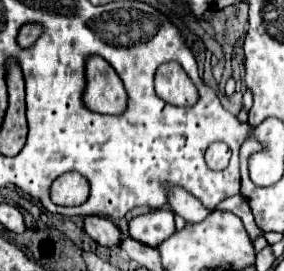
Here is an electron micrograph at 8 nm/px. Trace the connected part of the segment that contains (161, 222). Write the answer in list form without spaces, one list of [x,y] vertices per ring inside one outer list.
[[[169,208],[151,210],[149,214],[135,216],[129,222],[131,238],[153,248],[157,248],[173,232],[175,232],[175,222],[173,222],[173,212]]]

